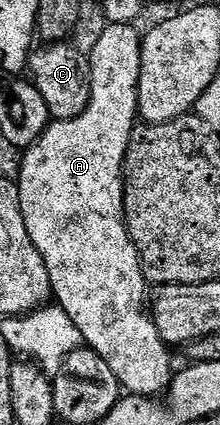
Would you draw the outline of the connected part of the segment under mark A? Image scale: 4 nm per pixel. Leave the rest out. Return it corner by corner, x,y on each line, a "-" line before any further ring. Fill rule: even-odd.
107,25
104,30
104,33
96,39
95,46
89,49
91,62
89,103
77,119
52,120
46,131
35,140
35,144
30,145
22,154
23,162
19,165
19,177
17,176
19,202
21,203
21,215
25,219
25,227
29,231
29,239
33,239
37,251
41,251
41,259
45,259
45,267
49,271
49,283
54,300
59,308
65,311
65,315
69,315
69,319
73,319
77,331
81,331
86,348
97,351
97,355
101,355
101,359
105,359
105,363
109,363
113,375
117,375
120,386
128,394
136,397
154,398
156,395
166,394
167,386
171,384
173,368
171,369
171,357
167,354
170,353
169,346
161,339
161,335
151,319
148,306
145,304
149,286
143,277
143,264
139,261
139,252
127,230
127,218
123,216
123,160
131,142
131,132
137,127
137,118
139,117
139,75
141,73
143,42
140,30
135,25

